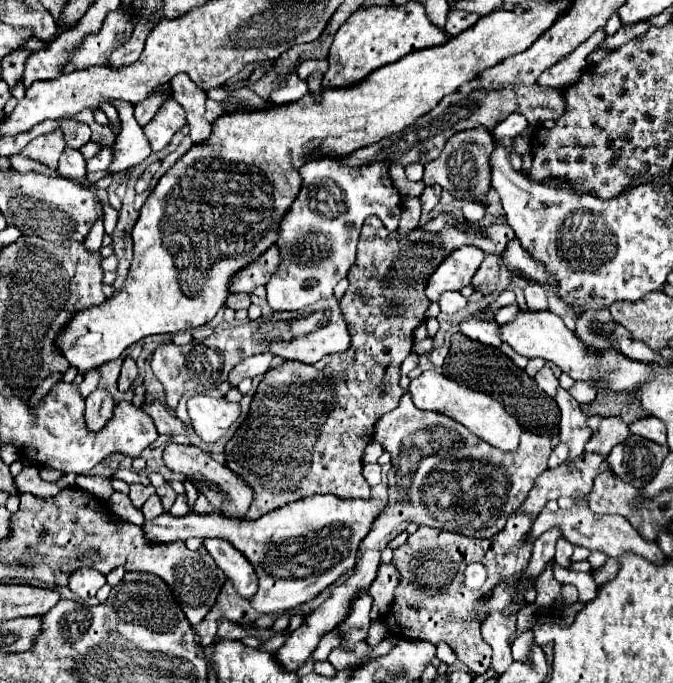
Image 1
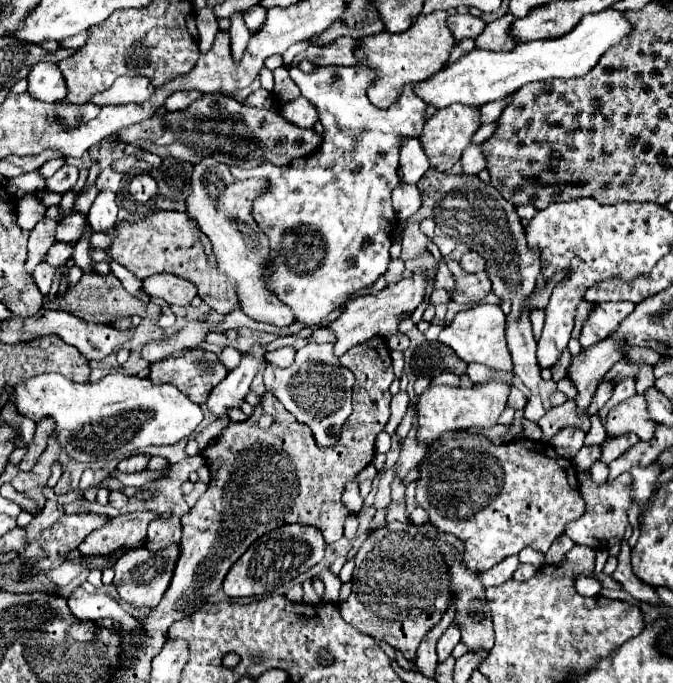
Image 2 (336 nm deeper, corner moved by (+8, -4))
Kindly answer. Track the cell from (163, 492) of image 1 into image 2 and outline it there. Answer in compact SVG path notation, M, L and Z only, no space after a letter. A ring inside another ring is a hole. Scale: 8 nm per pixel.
M134 511L120 517L114 517L98 531L92 531L80 543L82 557L96 557L96 555L112 555L118 549L138 549L146 543L146 529L158 513L152 511Z

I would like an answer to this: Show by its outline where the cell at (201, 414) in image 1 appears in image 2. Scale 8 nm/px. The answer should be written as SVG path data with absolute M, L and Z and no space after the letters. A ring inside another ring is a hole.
M44 373L44 375L36 375L32 379L16 383L8 397L20 415L24 415L36 423L40 423L44 417L54 419L54 423L56 423L54 435L56 435L60 447L78 463L106 461L108 457L122 459L124 455L130 455L132 451L148 447L148 445L174 445L180 439L190 437L204 417L200 405L192 403L176 387L154 385L150 379L128 377L122 373L106 375L104 379L100 379L96 383L88 383L88 385L74 383L60 373Z

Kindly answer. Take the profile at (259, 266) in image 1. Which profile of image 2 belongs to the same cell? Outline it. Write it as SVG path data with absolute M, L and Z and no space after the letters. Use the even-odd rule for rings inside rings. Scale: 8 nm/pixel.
M150 275L142 281L142 291L148 297L164 299L170 305L190 305L196 297L196 289L192 283L184 283L184 279L176 279L174 275Z

